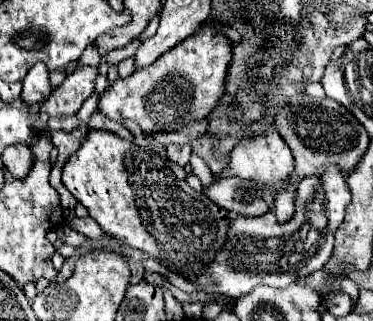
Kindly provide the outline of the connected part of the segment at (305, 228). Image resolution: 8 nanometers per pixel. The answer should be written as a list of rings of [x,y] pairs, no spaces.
[[[337,166],[325,168],[319,176],[319,184],[311,184],[311,176],[301,178],[297,186],[295,216],[287,224],[277,224],[273,212],[255,218],[237,216],[229,226],[225,248],[215,256],[213,264],[203,268],[199,280],[193,284],[205,292],[221,292],[239,298],[259,284],[285,288],[297,278],[309,276],[323,268],[333,254],[335,232],[341,226],[349,200],[351,192],[347,186],[347,174]]]

